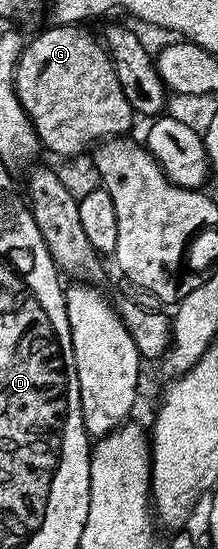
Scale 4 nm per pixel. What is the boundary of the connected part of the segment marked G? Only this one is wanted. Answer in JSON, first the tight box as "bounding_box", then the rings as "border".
{"bounding_box":[16,24,123,158],"border":[[[58,24],[41,32],[24,45],[17,64],[16,90],[23,110],[33,121],[40,143],[49,147],[57,158],[74,158],[88,153],[98,142],[104,142],[121,128],[123,97],[121,83],[104,43],[81,24]]]}

